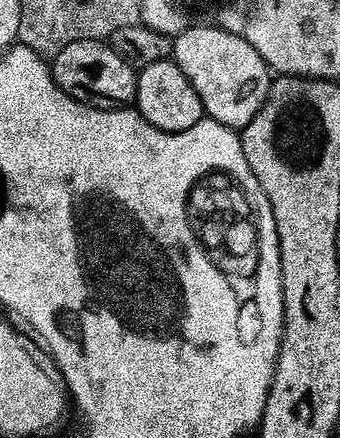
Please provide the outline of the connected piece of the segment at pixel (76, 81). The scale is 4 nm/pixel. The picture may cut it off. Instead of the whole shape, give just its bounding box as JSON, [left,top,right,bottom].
[52,39,138,109]

